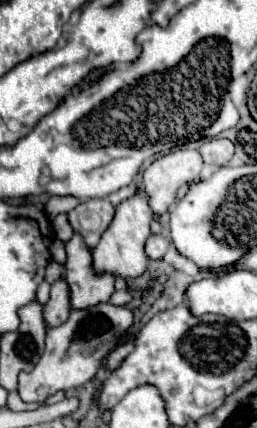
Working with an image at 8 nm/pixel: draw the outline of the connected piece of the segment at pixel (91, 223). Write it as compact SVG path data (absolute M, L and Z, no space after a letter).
M88 199L68 213L70 225L84 237L88 247L94 247L100 241L112 217L114 217L114 207L108 199Z

